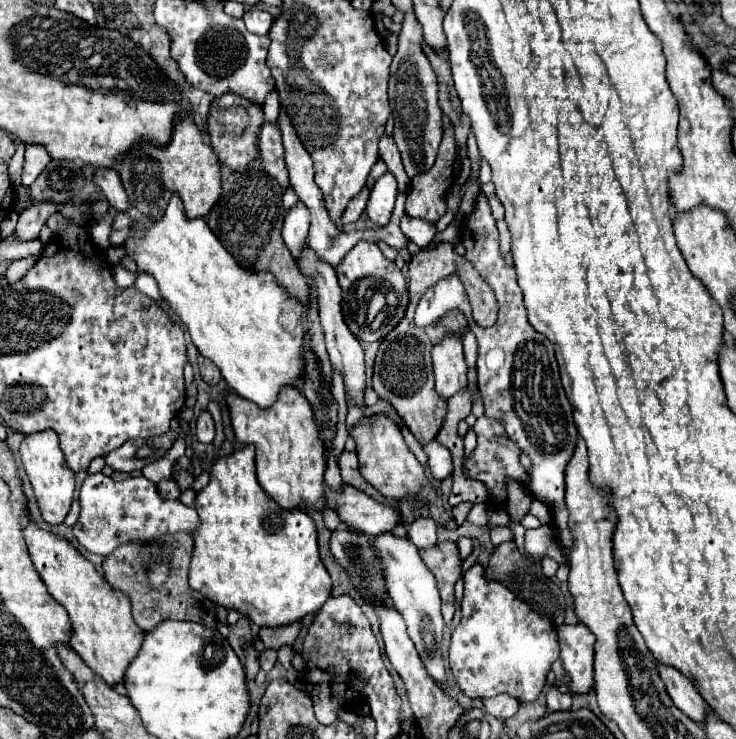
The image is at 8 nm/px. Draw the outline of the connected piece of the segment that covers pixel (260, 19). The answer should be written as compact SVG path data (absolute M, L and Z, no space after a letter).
M249 9L243 17L247 29L255 35L267 35L273 25L273 15L265 9Z

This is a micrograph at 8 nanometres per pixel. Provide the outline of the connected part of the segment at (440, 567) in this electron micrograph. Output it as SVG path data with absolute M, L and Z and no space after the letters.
M443 541L429 549L421 549L421 559L427 565L427 569L435 575L441 599L453 603L453 587L461 575L461 559L457 545L451 541Z

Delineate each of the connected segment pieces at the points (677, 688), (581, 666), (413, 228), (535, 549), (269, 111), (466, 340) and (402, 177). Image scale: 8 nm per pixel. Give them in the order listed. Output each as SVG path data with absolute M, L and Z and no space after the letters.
M657 663L661 679L667 687L669 697L673 699L673 703L695 723L703 723L705 715L707 715L707 703L703 701L703 697L697 693L695 685L691 685L691 681L687 677L681 677L679 671Z
M581 623L559 627L561 663L571 675L569 691L589 693L593 687L593 643L595 635Z
M403 215L401 219L401 231L419 247L427 247L433 235L437 233L434 224L427 223L423 219L413 219L407 215Z
M541 525L537 529L525 531L525 551L543 555L545 549L553 543L553 531L549 525Z
M271 91L265 99L265 105L263 105L264 123L275 123L277 117L279 117L279 95L275 91Z
M471 329L468 330L466 335L462 339L462 342L463 342L463 351L467 366L469 369L473 368L476 366L478 352L477 352L476 338Z
M385 135L379 139L379 153L381 153L381 159L387 163L389 171L395 175L397 183L399 183L399 191L401 193L407 193L407 187L409 187L409 177L403 169L403 163L401 163L401 155L399 155L399 149L393 141L393 137Z

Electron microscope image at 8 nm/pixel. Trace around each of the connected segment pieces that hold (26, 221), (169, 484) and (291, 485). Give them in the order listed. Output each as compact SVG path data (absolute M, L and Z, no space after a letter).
M39 201L39 203L33 203L31 207L27 207L27 209L19 215L17 237L23 239L23 241L37 239L41 227L43 227L45 221L49 219L49 215L53 215L55 211L57 211L57 203L53 203L53 201Z
M161 481L159 485L159 493L165 497L165 499L179 499L179 487L175 481Z
M285 387L279 401L269 409L259 409L255 403L227 395L231 423L237 441L257 447L257 479L261 487L287 511L291 509L325 509L325 447L319 441L315 417L309 401L295 387Z

